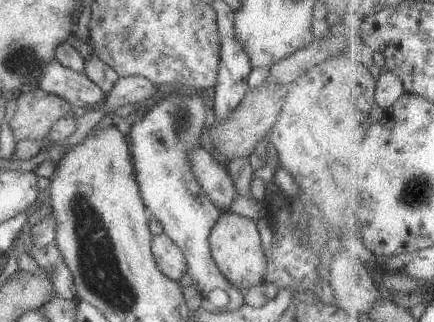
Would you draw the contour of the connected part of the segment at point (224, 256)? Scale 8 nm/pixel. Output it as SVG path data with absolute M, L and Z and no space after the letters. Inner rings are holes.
M223 212L208 235L211 257L221 275L243 293L263 282L266 256L261 248L256 222L234 213Z

